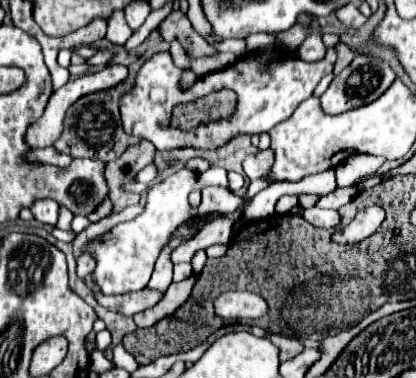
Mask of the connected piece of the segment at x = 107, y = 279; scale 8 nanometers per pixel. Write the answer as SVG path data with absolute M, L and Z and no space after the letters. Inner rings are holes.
M193 157L187 161L187 167L191 169L181 169L167 177L165 181L157 183L157 205L145 205L143 215L129 223L121 223L113 227L107 235L101 235L89 243L89 247L95 251L97 267L95 267L95 281L101 287L101 293L105 295L123 295L129 291L141 291L151 273L153 265L161 253L161 247L165 245L167 237L171 231L183 223L185 219L193 217L193 207L187 203L187 195L191 191L201 191L203 187L209 185L219 185L223 189L229 189L229 179L227 171L223 167L211 167L207 159ZM211 167L211 169L209 169ZM195 171L205 171L205 173L195 173Z

